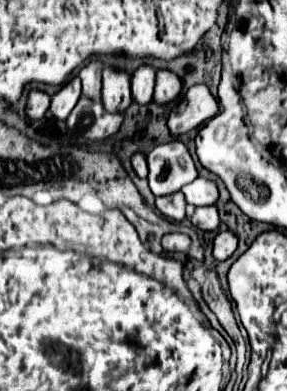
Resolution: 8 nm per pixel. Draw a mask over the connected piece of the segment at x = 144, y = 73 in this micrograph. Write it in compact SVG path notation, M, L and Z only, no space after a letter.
M141 66L131 80L133 102L145 106L153 100L153 86L155 86L155 70L151 66Z

